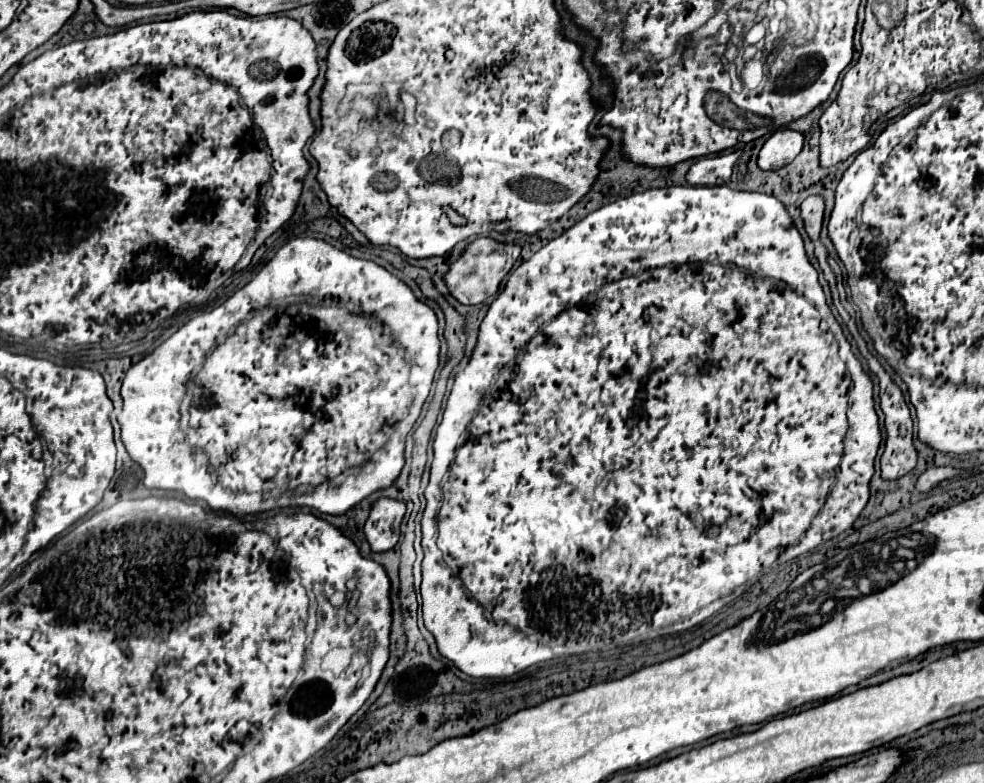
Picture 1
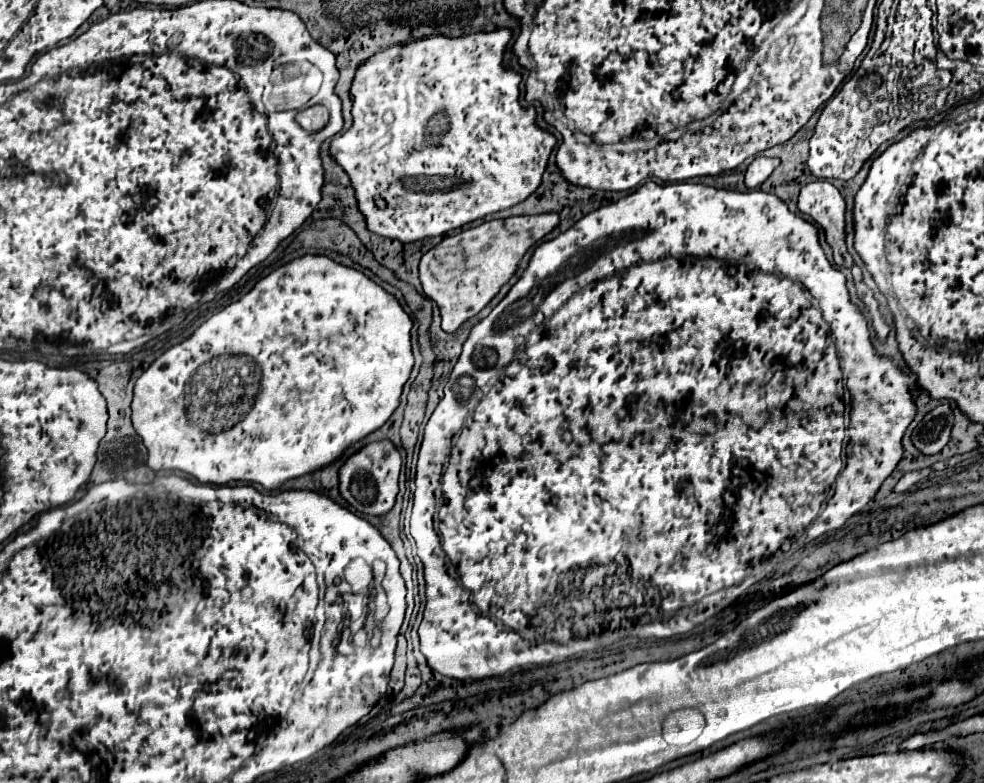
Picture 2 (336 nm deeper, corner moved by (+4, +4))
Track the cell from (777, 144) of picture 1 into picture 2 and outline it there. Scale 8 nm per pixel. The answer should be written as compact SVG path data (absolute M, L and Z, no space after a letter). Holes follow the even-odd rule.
M763 155L755 157L753 163L749 165L747 173L745 173L745 185L749 189L755 189L775 171L777 165L779 165L779 159L771 159L771 157L763 157Z

